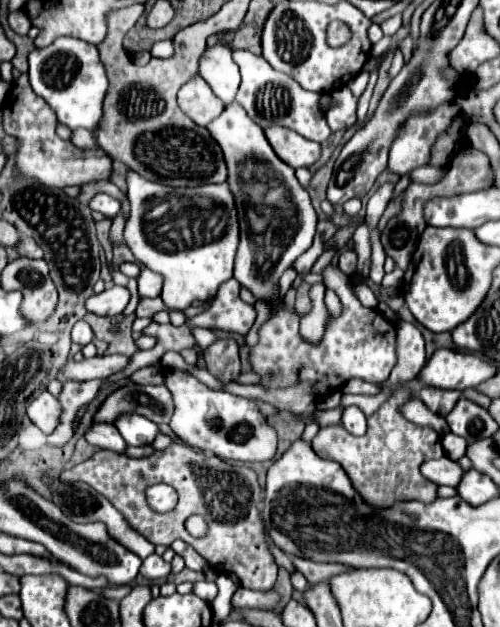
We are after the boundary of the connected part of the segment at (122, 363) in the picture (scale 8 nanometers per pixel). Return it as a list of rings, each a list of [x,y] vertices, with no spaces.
[[[103,355],[93,359],[83,359],[81,363],[69,361],[63,365],[63,373],[69,379],[87,381],[87,379],[107,379],[119,371],[123,371],[129,365],[129,357],[125,355]]]

